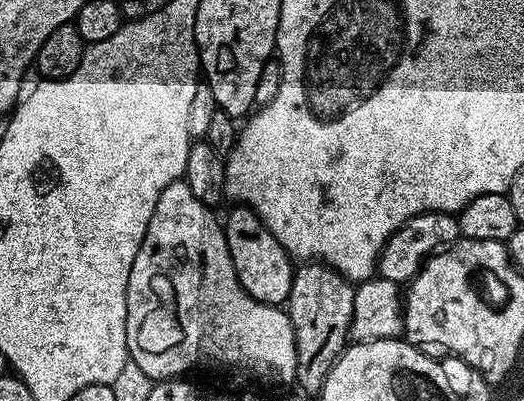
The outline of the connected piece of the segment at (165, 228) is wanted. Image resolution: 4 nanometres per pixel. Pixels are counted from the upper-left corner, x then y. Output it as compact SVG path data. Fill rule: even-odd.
M183 178L172 180L164 189L157 191L154 196L150 222L146 226L146 234L138 254L134 258L134 266L130 270L130 282L126 290L126 342L128 343L128 355L139 369L148 375L154 382L162 380L175 380L187 377L188 372L195 370L199 364L221 364L224 368L233 368L236 372L249 372L256 380L268 380L272 384L292 384L296 378L296 339L292 323L287 311L283 307L274 304L258 302L238 282L238 274L234 270L234 262L230 258L230 250L226 242L224 225L218 219L212 217L213 209L207 204L198 202L190 186Z

